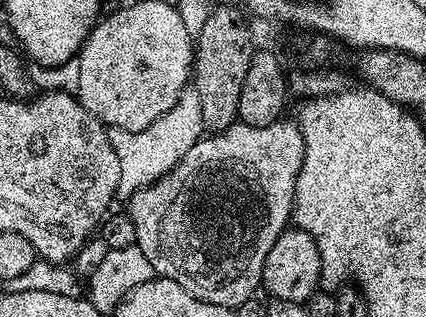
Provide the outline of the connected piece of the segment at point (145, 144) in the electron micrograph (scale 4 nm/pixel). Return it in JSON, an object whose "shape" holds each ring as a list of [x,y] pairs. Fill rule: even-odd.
{"shape":[[[190,85],[175,101],[175,105],[159,121],[147,125],[142,131],[124,131],[118,127],[108,128],[109,140],[115,149],[115,157],[119,157],[119,169],[122,180],[129,181],[132,175],[149,175],[160,177],[167,170],[165,151],[183,153],[189,148],[191,136],[189,131],[199,127],[199,108],[197,106],[196,86]]]}

